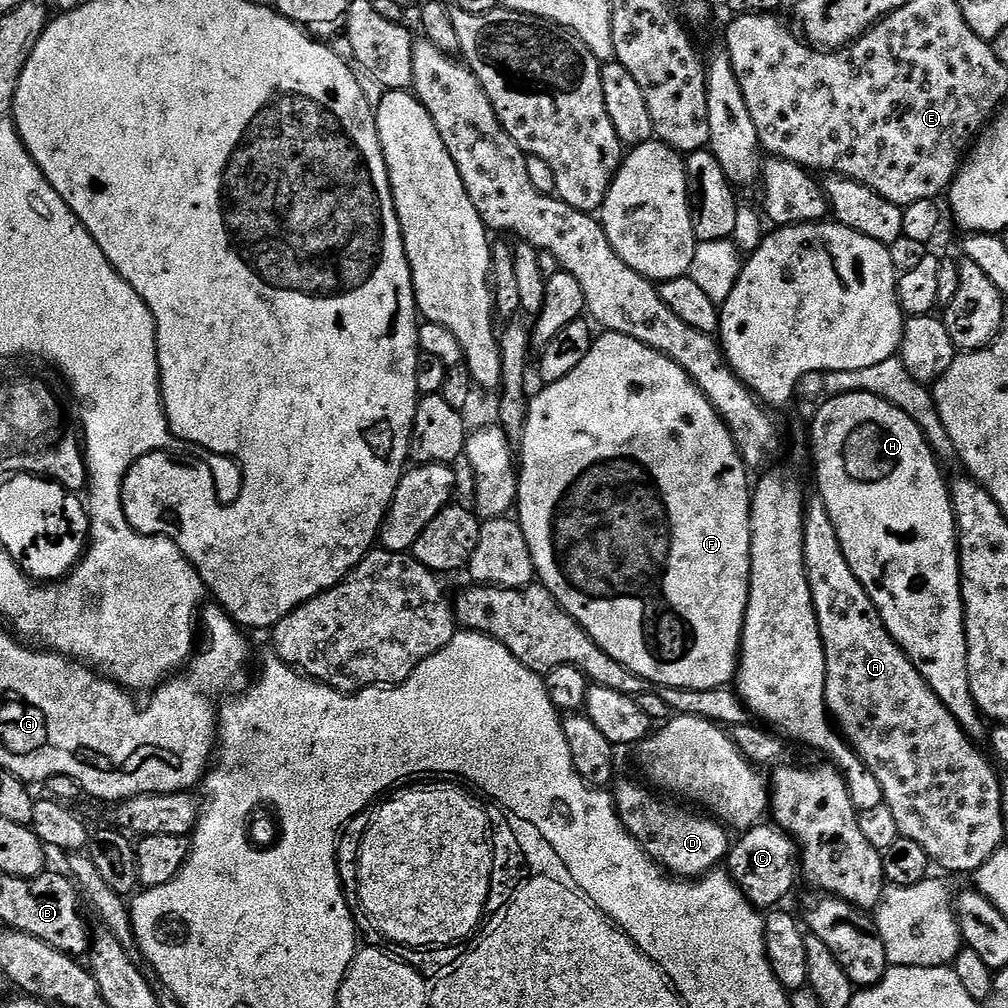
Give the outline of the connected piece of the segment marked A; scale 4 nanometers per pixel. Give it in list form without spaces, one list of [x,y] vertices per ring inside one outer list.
[[[813,500],[804,514],[804,565],[826,658],[824,697],[831,719],[862,758],[866,772],[876,779],[888,803],[888,812],[896,823],[895,831],[918,842],[918,846],[926,850],[929,861],[936,863],[937,860],[952,872],[974,874],[1005,843],[1006,817],[1002,814],[1002,781],[996,777],[997,769],[987,755],[984,757],[976,749],[979,747],[972,737],[966,735],[964,727],[954,719],[950,710],[942,706],[938,694],[934,694],[910,657],[888,633],[874,602],[842,554],[834,522],[830,522],[824,501]]]

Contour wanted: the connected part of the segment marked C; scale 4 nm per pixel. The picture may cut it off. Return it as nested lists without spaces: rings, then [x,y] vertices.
[[[759,824],[747,829],[737,843],[729,847],[726,871],[743,894],[758,910],[775,909],[798,880],[798,849],[792,837],[774,824]]]

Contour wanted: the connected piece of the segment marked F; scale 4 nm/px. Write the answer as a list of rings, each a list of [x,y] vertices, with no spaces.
[[[604,332],[597,335],[592,341],[592,349],[558,382],[549,384],[539,389],[541,392],[534,395],[528,402],[528,417],[525,419],[523,436],[518,443],[518,487],[516,498],[518,501],[518,519],[522,530],[528,537],[526,546],[530,546],[532,561],[536,567],[536,576],[539,583],[548,589],[550,595],[560,603],[576,619],[582,630],[614,661],[620,663],[626,670],[635,675],[648,679],[654,684],[660,684],[661,687],[684,688],[686,691],[708,691],[715,688],[723,688],[731,685],[736,679],[736,670],[740,659],[740,635],[744,632],[744,615],[748,605],[748,587],[750,586],[750,574],[752,573],[752,559],[750,558],[750,518],[752,517],[752,498],[750,495],[750,480],[748,484],[748,475],[750,469],[745,464],[744,459],[736,451],[736,443],[730,434],[730,430],[724,425],[724,420],[714,410],[714,406],[702,394],[700,387],[695,384],[670,358],[666,358],[658,350],[630,338],[626,334],[617,332]]]

